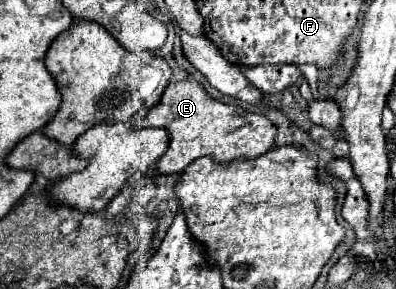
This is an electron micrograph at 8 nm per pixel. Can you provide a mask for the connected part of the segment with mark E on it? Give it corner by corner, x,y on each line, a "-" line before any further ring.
195,79
173,83
165,89
159,105
155,105
145,119
135,127
165,127
171,135
169,147
159,161
159,173
181,173
185,165
197,157
211,155
217,163
229,163
235,159
255,159
275,147
277,125
261,113
249,113
239,105
227,105
213,99
207,89

